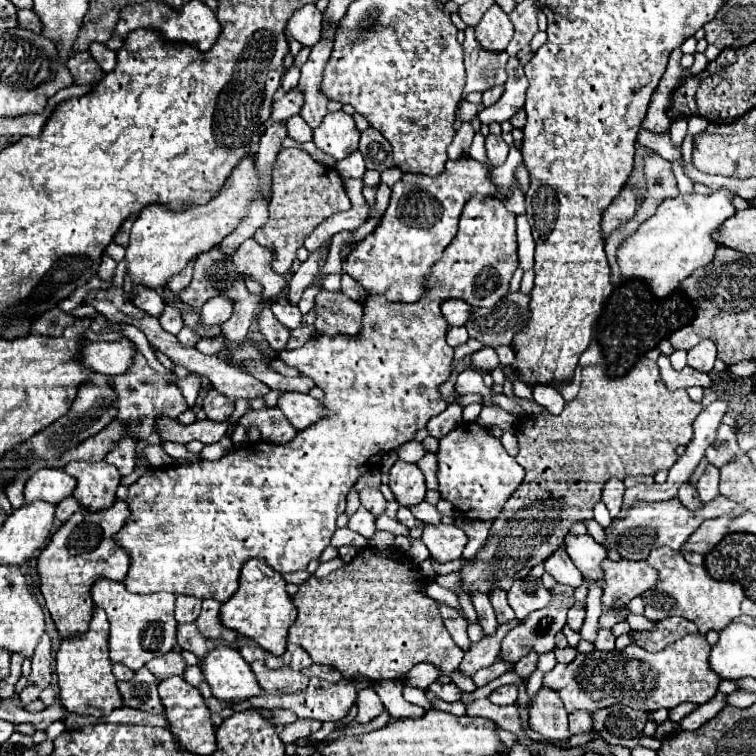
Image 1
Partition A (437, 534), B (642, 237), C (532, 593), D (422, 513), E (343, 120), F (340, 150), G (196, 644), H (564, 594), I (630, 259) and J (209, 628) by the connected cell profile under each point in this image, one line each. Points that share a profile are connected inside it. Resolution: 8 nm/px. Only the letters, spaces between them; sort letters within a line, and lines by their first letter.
A
B I
C
D
E F
G
H
J

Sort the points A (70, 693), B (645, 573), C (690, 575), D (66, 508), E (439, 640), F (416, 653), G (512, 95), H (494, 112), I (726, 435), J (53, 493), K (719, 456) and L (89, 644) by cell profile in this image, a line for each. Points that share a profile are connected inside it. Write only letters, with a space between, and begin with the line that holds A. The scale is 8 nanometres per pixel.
A L
B
C
D
E F
G H
I K
J

